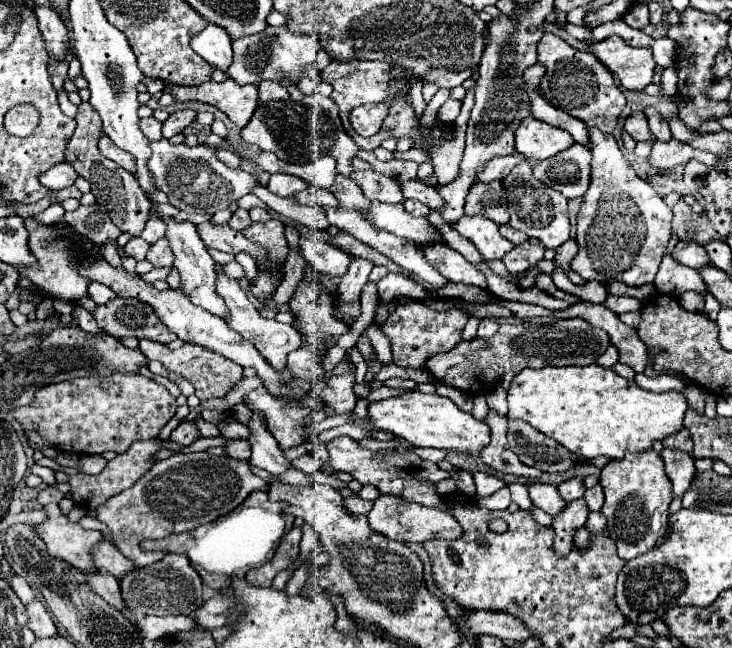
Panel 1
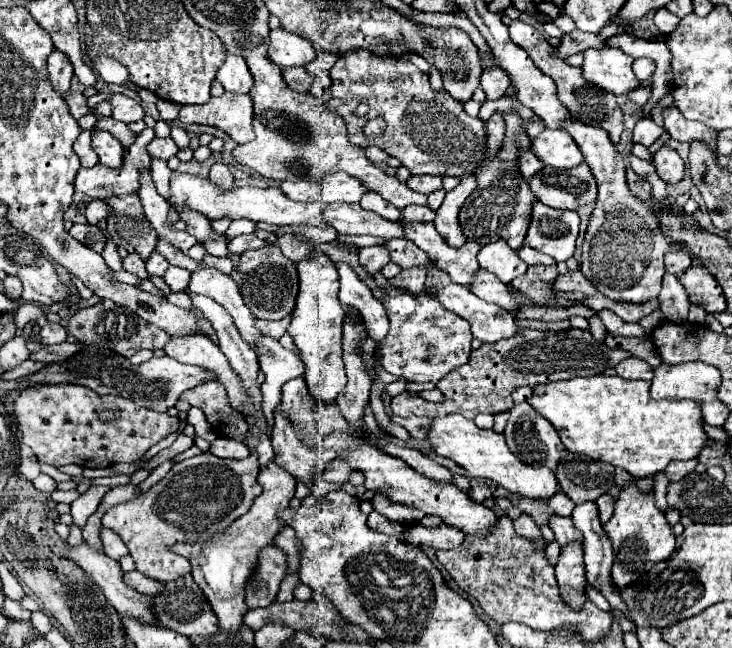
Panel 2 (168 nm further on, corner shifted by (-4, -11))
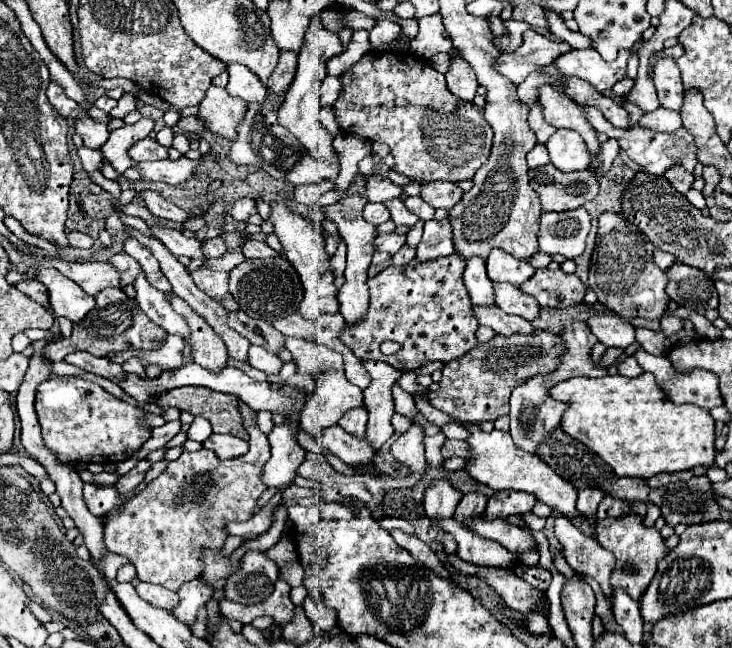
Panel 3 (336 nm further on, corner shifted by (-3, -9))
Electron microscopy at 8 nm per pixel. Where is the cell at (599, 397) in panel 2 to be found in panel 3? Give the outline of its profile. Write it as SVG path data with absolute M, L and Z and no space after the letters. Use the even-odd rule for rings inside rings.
M643 373L633 379L623 375L605 375L597 379L575 377L559 383L551 393L555 399L569 403L569 409L561 421L563 429L567 429L567 435L595 451L607 465L613 467L615 473L619 473L619 477L649 479L659 473L677 473L697 465L711 467L715 463L715 419L707 409L697 405L675 405L669 401L651 373Z

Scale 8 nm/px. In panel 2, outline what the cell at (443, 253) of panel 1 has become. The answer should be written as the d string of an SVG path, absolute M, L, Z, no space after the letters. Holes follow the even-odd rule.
M484 269L476 271L476 275L474 275L472 283L468 285L468 289L476 297L480 297L480 299L484 299L488 303L494 303L494 305L498 305L498 307L502 307L506 311L512 311L512 309L518 307L518 301L508 291L508 287L500 279L496 279L496 275L492 275L492 273L484 271Z

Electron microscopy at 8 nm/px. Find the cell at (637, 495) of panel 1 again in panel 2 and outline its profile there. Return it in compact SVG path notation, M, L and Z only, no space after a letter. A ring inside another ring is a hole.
M630 483L620 491L614 515L608 523L604 523L604 531L610 537L612 551L614 551L612 581L620 589L636 581L654 563L668 559L676 549L672 527L668 525L664 513L656 507L654 493L642 493L636 483Z

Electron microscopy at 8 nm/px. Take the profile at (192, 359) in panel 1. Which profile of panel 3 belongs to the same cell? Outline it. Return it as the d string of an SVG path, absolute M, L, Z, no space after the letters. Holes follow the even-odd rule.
M177 387L159 395L161 407L177 407L189 411L195 417L203 417L211 423L215 433L231 433L239 439L249 439L239 413L239 399L227 393L219 393L207 387Z

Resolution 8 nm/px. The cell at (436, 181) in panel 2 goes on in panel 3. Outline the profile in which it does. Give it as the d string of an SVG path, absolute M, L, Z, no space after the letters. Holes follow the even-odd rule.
M433 181L423 185L421 191L423 201L427 201L433 209L451 209L453 205L457 205L457 201L461 201L463 191L457 183L445 183L445 181Z

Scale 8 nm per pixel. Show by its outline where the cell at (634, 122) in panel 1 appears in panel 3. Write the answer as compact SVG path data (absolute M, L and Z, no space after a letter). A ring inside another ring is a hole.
M659 107L657 111L651 111L651 113L645 113L641 119L639 119L639 125L645 125L647 129L655 129L655 131L675 131L681 127L681 115L671 111L671 109L665 109L665 107Z

